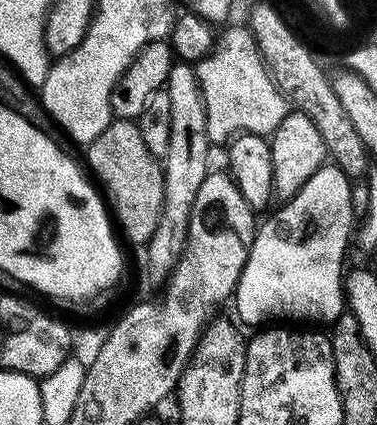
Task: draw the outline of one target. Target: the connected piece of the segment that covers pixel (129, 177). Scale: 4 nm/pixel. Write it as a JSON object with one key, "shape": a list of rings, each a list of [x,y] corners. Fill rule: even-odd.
{"shape":[[[112,118],[110,125],[92,143],[86,144],[85,151],[86,170],[101,188],[102,198],[121,235],[123,230],[122,238],[145,245],[153,237],[157,221],[161,221],[165,181],[162,162],[153,153],[149,153],[145,140],[141,137],[138,122]]]}

